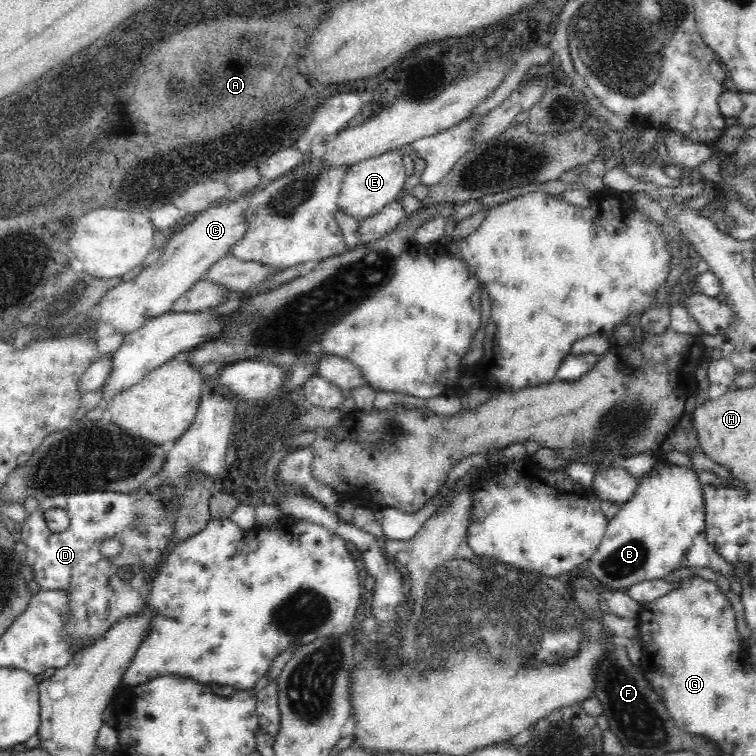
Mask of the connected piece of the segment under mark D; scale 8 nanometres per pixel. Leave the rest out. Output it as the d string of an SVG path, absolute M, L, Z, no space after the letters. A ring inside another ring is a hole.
M142 487L142 490L128 494L110 491L94 491L78 494L58 495L55 497L44 498L42 502L40 502L39 507L33 513L29 515L27 514L26 520L23 522L23 527L21 528L21 542L24 542L24 544L27 546L26 561L28 561L29 565L32 567L35 583L38 584L41 590L64 590L72 593L72 596L70 596L70 611L72 612L70 612L70 620L68 620L68 624L66 625L65 633L68 636L72 636L74 641L84 643L84 647L88 647L94 642L97 642L100 634L104 634L104 632L108 631L110 626L113 626L120 618L126 617L127 615L136 615L139 611L142 611L147 606L147 597L151 594L151 584L147 582L145 577L147 576L148 568L150 568L152 564L156 564L156 562L158 562L158 558L160 558L162 550L166 548L168 538L170 538L170 536L172 536L172 532L174 532L174 518L178 513L176 512L176 507L174 507L174 503L172 503L172 501L164 503L164 498L170 498L170 494L172 494L172 489L170 489L170 487L156 487L152 494L150 494L150 488ZM48 508L63 508L66 510L66 512L68 512L70 515L70 526L66 530L56 534L48 530L48 526L46 526L46 519L44 519L44 514ZM111 538L116 538L118 541L120 541L120 552L118 552L118 554L112 558L106 558L100 552L100 545L102 544L102 541ZM125 564L132 567L131 570L133 574L130 580L122 580L117 576L118 568L120 568L120 566L125 566Z

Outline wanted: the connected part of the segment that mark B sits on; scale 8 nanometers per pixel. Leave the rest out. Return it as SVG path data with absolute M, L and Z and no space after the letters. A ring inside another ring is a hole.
M664 465L654 474L646 473L639 479L636 494L625 502L618 514L608 521L607 529L602 538L598 550L586 562L586 570L590 579L596 579L607 590L625 591L636 584L664 579L673 570L678 568L701 569L710 568L715 573L734 579L739 583L748 572L741 571L740 564L726 562L706 541L704 497L702 497L702 485L696 477L696 473L690 468L680 465Z

